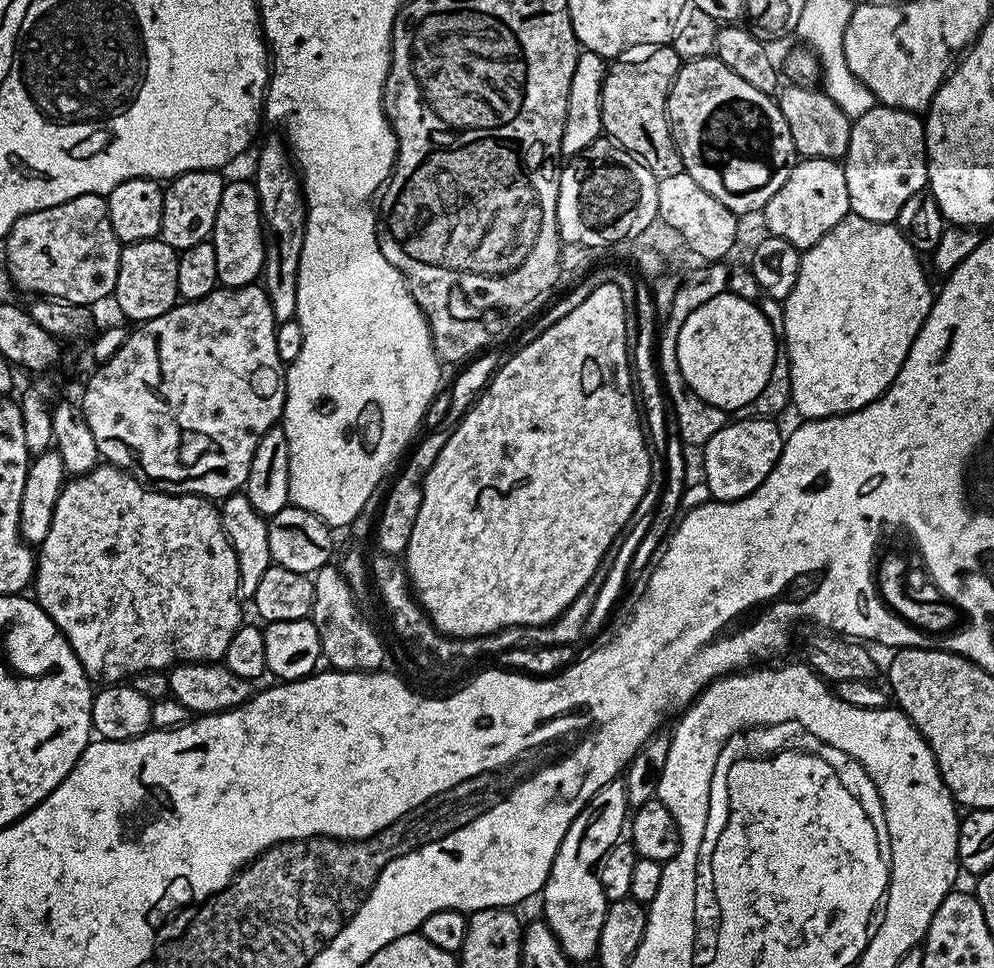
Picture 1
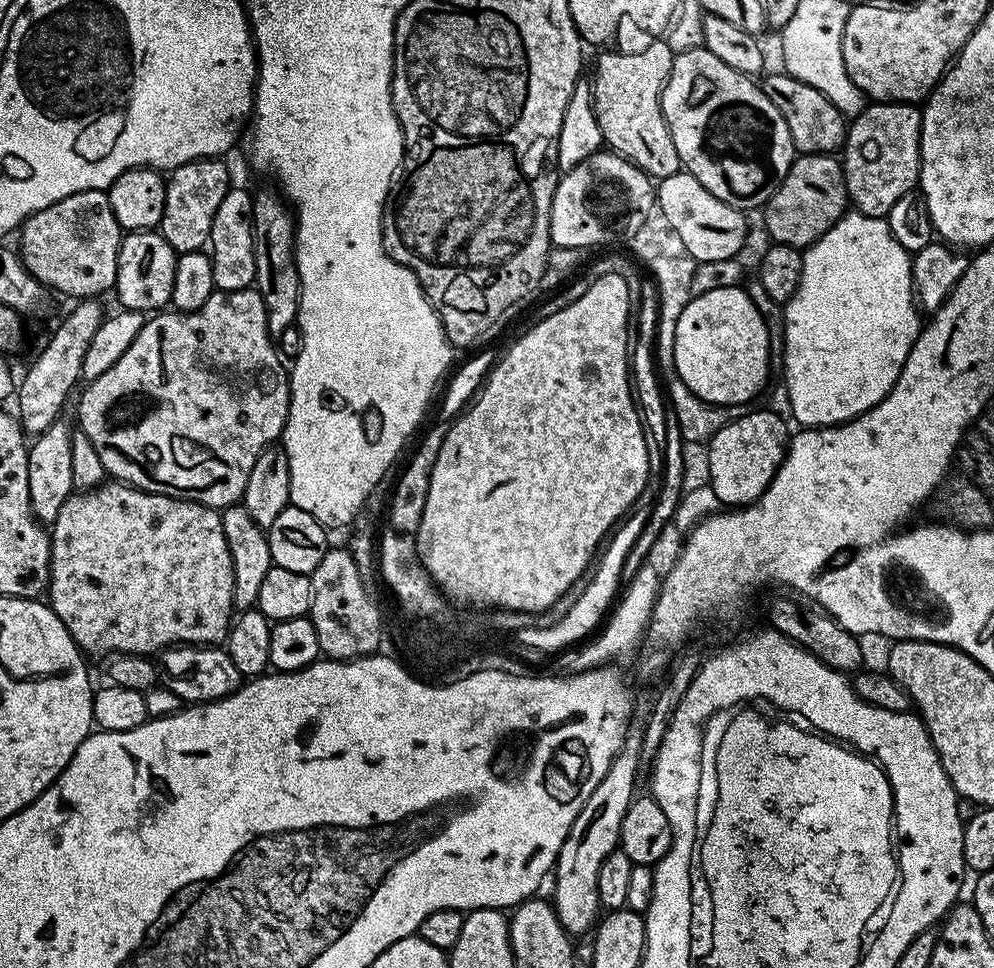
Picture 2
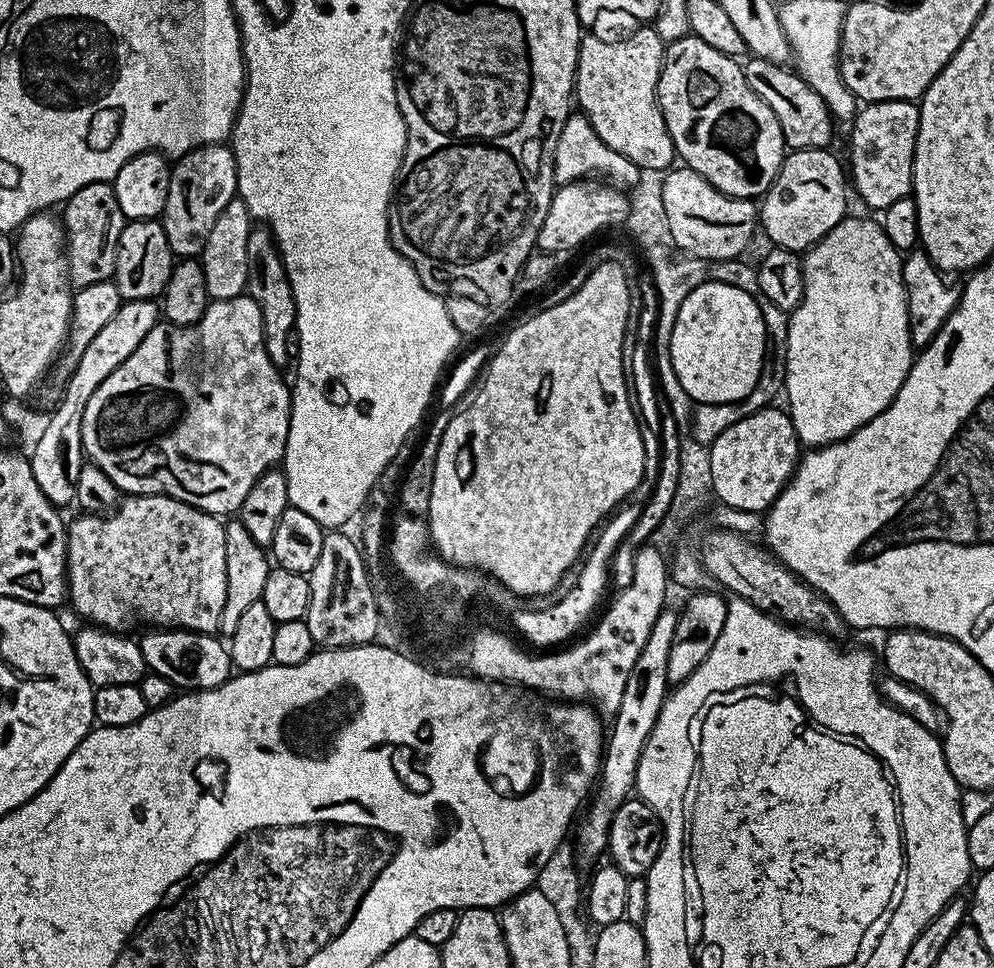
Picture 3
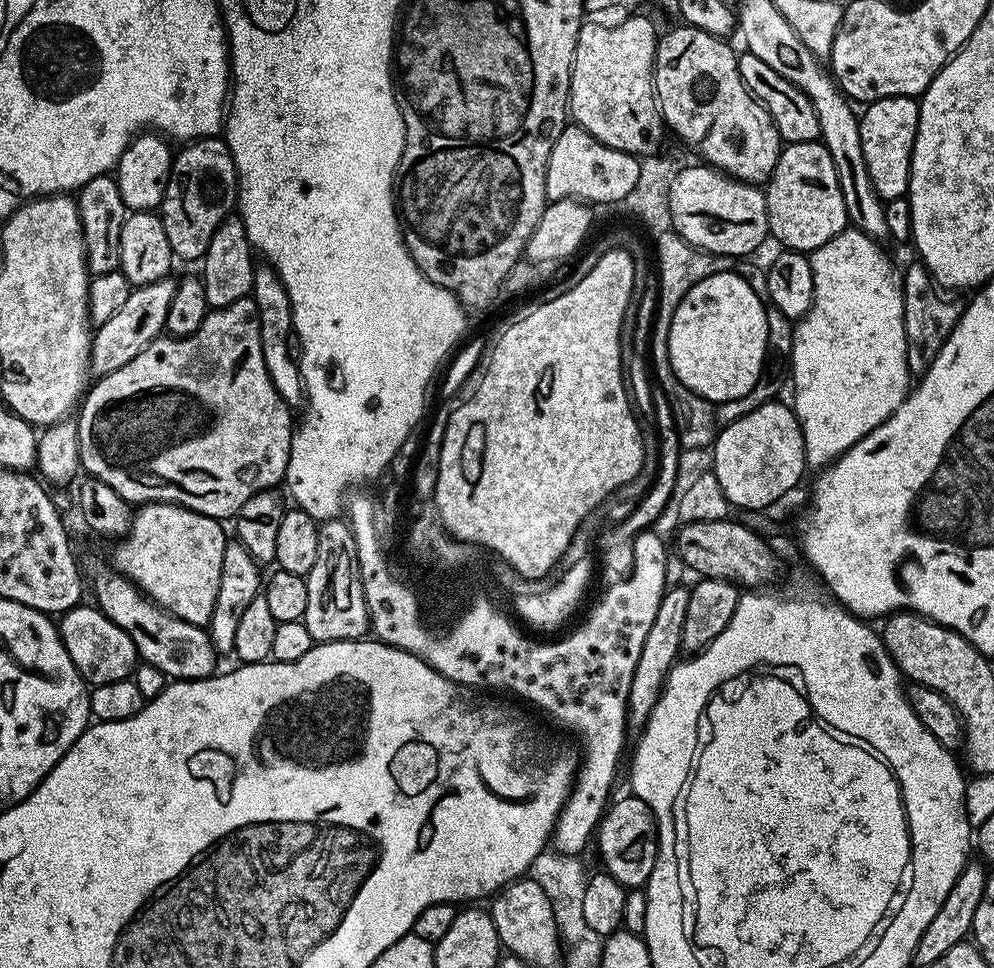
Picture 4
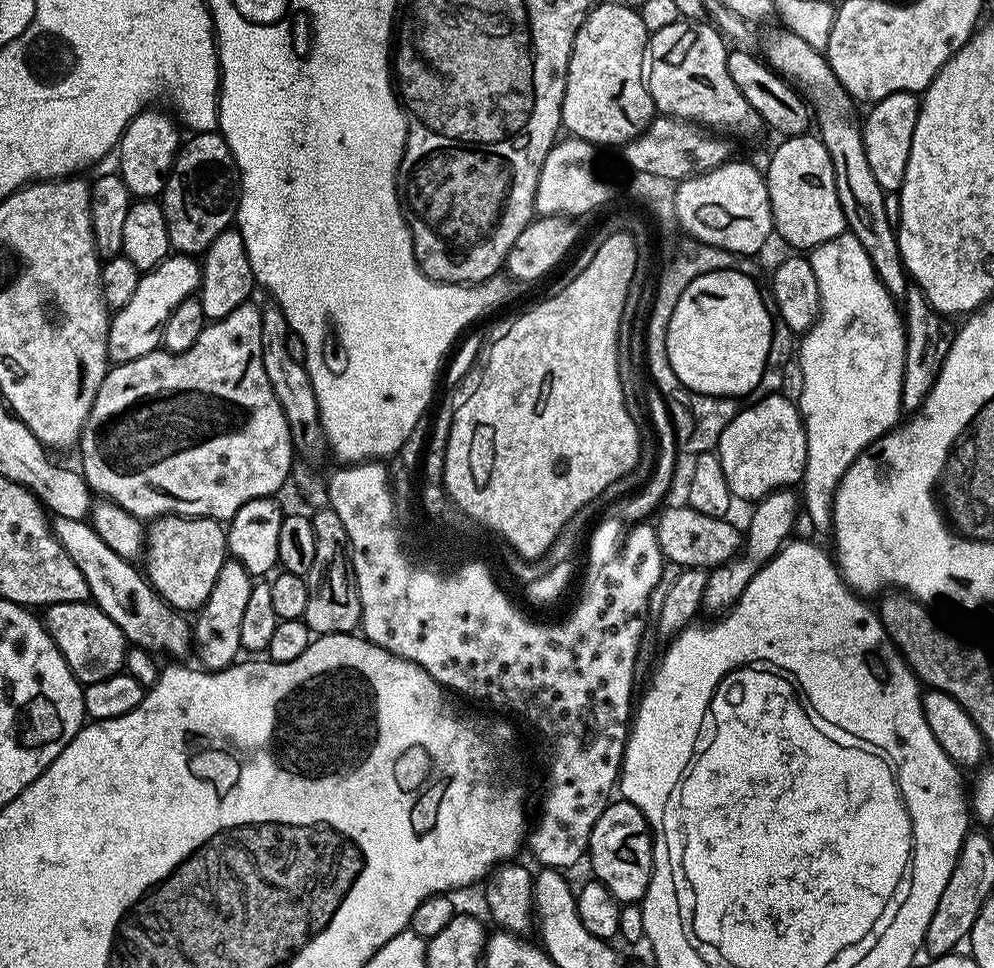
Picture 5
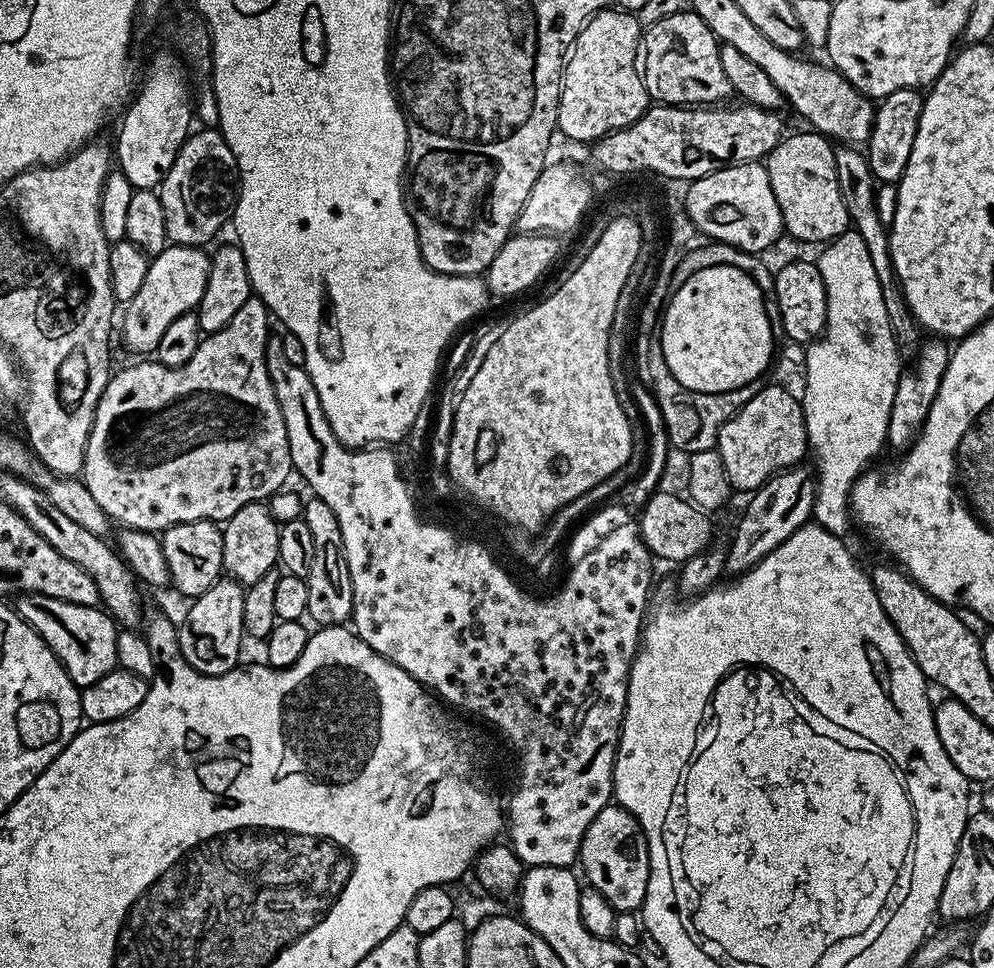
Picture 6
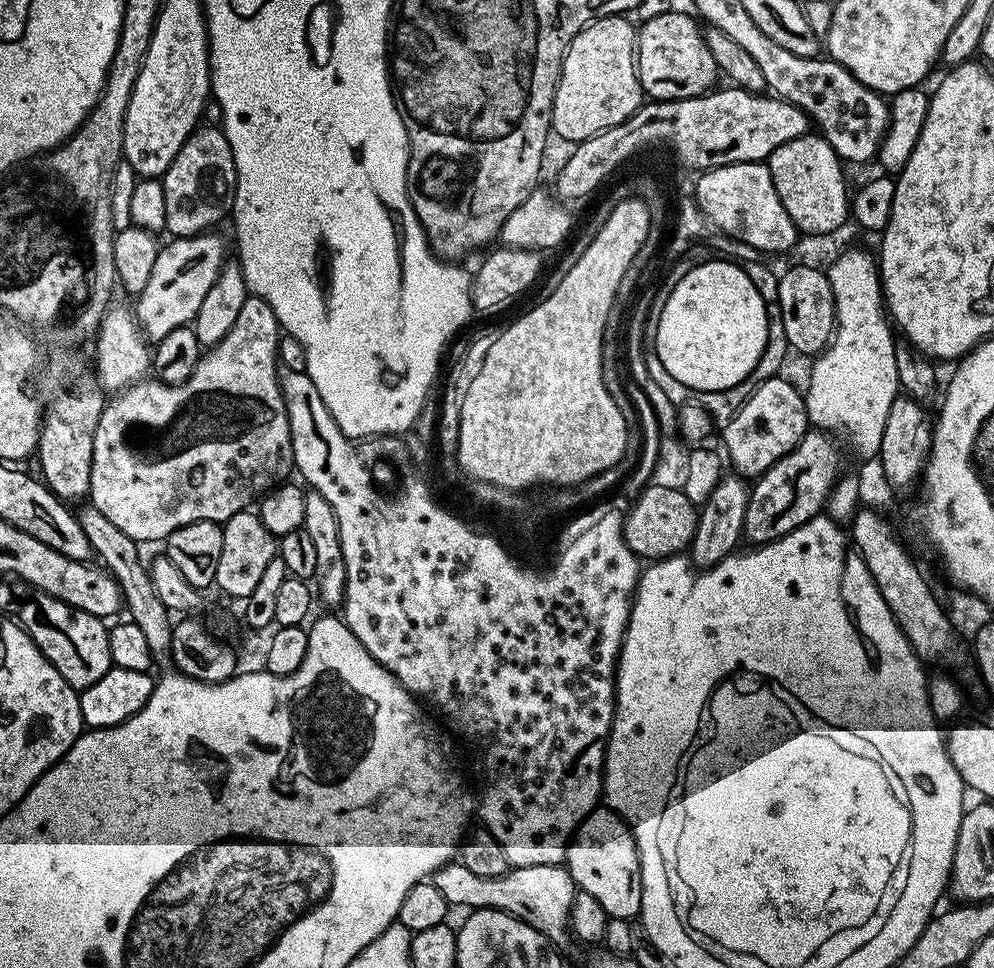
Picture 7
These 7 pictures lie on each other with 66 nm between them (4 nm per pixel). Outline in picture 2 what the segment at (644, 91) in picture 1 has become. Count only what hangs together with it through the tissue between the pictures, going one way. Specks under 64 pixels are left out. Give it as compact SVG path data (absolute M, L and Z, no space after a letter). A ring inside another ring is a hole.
M652 38L648 45L645 46L641 52L604 52L596 60L596 77L591 77L590 83L592 85L592 105L596 111L596 117L598 118L598 126L602 130L604 135L604 144L613 152L618 152L620 155L625 156L631 164L637 164L643 172L647 172L649 177L655 178L657 181L661 181L667 178L670 174L681 171L682 165L678 158L678 150L674 150L674 142L670 138L668 133L668 124L664 121L664 115L660 109L660 95L664 89L664 83L668 80L668 75L672 69L672 52L670 46L667 44L664 38Z

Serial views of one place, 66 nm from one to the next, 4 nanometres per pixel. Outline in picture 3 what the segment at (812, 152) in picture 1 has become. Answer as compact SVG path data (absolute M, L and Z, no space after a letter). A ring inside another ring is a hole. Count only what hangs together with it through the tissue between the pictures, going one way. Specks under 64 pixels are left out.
M759 58L745 59L742 67L750 90L754 90L754 94L758 94L758 98L762 98L762 102L766 102L770 110L774 110L774 118L778 118L778 126L782 126L784 142L789 149L828 148L831 145L832 124L834 125L832 111L828 109L826 102L822 102L818 93L801 78L799 71Z

